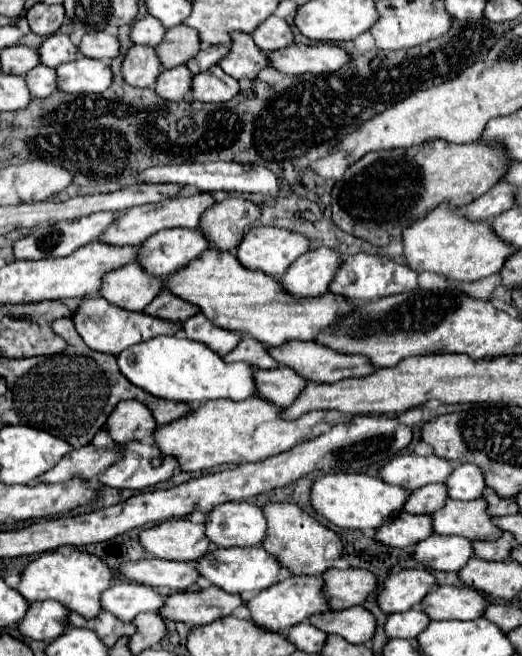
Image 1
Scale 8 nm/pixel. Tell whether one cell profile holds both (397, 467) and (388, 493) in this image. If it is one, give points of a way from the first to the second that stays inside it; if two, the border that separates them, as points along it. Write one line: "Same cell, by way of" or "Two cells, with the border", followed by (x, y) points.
Two cells, with the border (379, 477), (382, 477), (386, 482), (388, 482), (388, 484), (395, 484), (400, 488), (405, 488), (406, 490), (409, 490), (411, 493)

